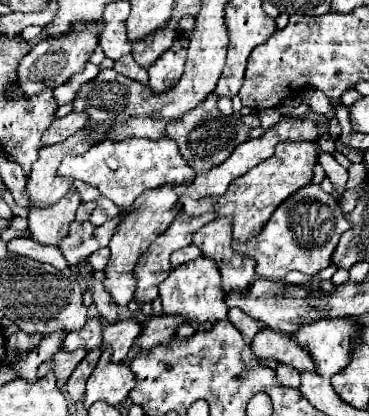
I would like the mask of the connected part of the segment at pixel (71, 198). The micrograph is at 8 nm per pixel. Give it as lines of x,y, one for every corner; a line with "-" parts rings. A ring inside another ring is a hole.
74,191
60,199
56,205
30,207
28,229
32,231
32,239
44,245
58,245
60,239
64,239
64,235
68,233
68,227
74,221
80,203
82,203
80,193

